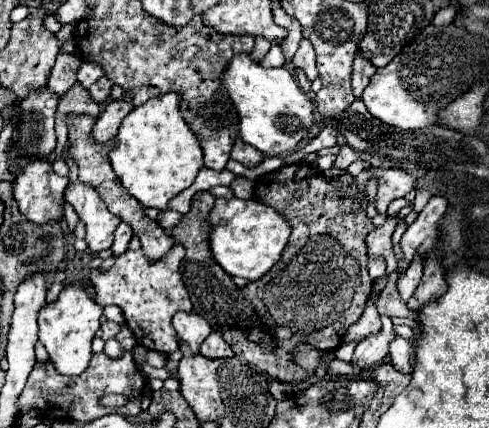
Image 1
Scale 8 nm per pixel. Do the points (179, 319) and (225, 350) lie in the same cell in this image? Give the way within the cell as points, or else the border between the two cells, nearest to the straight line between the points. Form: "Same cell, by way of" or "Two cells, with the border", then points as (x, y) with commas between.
Two cells, with the border (199, 353), (199, 349), (202, 345), (202, 342), (204, 342), (204, 340), (214, 330)

